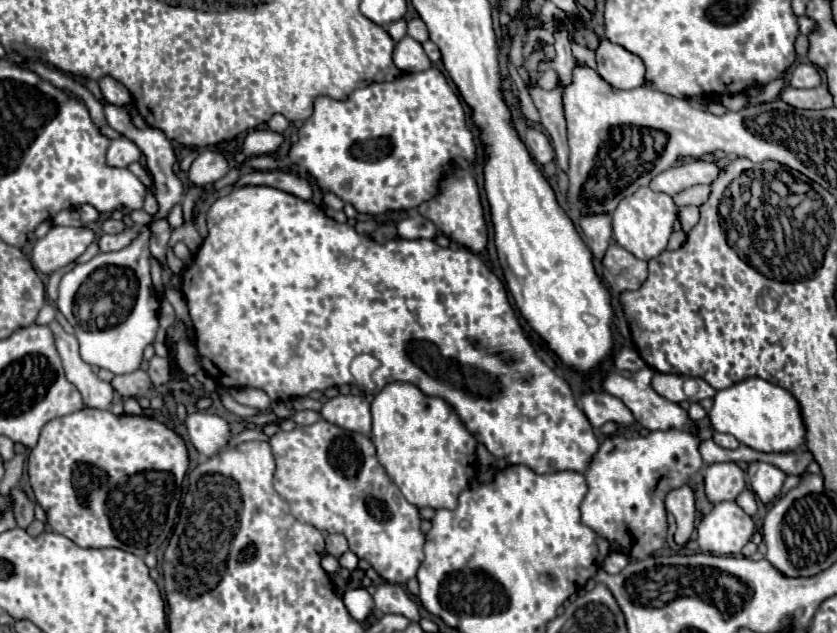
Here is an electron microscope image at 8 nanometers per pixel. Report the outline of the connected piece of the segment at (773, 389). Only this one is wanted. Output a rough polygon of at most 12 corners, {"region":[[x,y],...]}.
{"region":[[762,378],[718,390],[716,432],[790,452],[806,428],[788,390]]}

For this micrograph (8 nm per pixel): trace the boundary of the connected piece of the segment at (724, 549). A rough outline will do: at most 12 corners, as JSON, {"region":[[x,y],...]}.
{"region":[[712,508],[698,524],[698,546],[734,556],[754,534],[752,518]]}

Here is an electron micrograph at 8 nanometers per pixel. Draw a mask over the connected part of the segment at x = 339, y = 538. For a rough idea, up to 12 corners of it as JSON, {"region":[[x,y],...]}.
{"region":[[326,536],[326,552],[340,558],[348,552],[346,536]]}

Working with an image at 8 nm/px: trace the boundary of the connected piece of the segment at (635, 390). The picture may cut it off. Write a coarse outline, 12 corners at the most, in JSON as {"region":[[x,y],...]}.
{"region":[[648,366],[610,372],[602,388],[648,430],[692,430],[686,410],[650,386]]}

